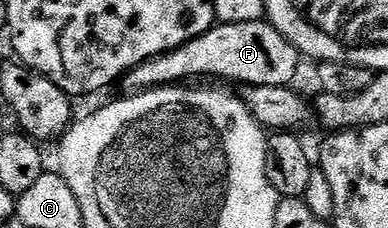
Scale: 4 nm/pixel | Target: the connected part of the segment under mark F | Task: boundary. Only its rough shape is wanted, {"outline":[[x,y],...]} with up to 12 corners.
{"outline":[[267,20],[218,23],[122,78],[289,86],[300,54]]}

